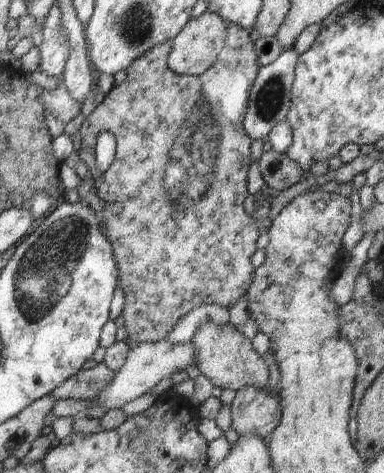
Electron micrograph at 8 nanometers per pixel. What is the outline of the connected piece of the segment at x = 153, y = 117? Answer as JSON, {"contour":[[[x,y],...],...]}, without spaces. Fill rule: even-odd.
{"contour":[[[227,22],[225,26],[227,26],[229,32],[227,32],[227,40],[225,40],[223,50],[219,52],[217,60],[199,76],[179,75],[169,68],[167,57],[172,47],[172,39],[165,40],[163,44],[157,44],[157,46],[149,48],[143,56],[137,57],[137,60],[134,60],[133,64],[127,68],[127,78],[119,85],[114,84],[111,92],[104,95],[93,112],[85,117],[79,130],[81,133],[80,146],[82,147],[79,159],[87,164],[87,168],[89,168],[94,180],[96,194],[105,203],[104,210],[100,215],[105,220],[107,240],[113,249],[114,259],[118,266],[119,288],[125,294],[122,314],[125,318],[124,326],[127,330],[127,338],[124,341],[129,346],[129,350],[135,348],[141,342],[154,343],[165,339],[181,318],[185,318],[191,310],[195,310],[199,306],[219,304],[223,308],[230,309],[241,297],[247,294],[249,286],[251,286],[253,273],[255,272],[255,268],[251,264],[251,256],[257,250],[255,244],[260,235],[261,222],[253,218],[245,207],[245,203],[249,198],[247,176],[249,174],[249,164],[251,164],[253,159],[251,158],[252,140],[247,136],[243,128],[243,120],[248,109],[249,92],[262,65],[259,62],[259,58],[257,58],[257,52],[255,52],[255,36],[249,30],[245,30],[232,22]],[[101,132],[113,134],[116,140],[116,153],[113,164],[105,172],[101,172],[97,168],[97,161],[95,160],[96,138]],[[121,203],[123,204],[121,212],[111,212],[111,208],[115,204]]]}

